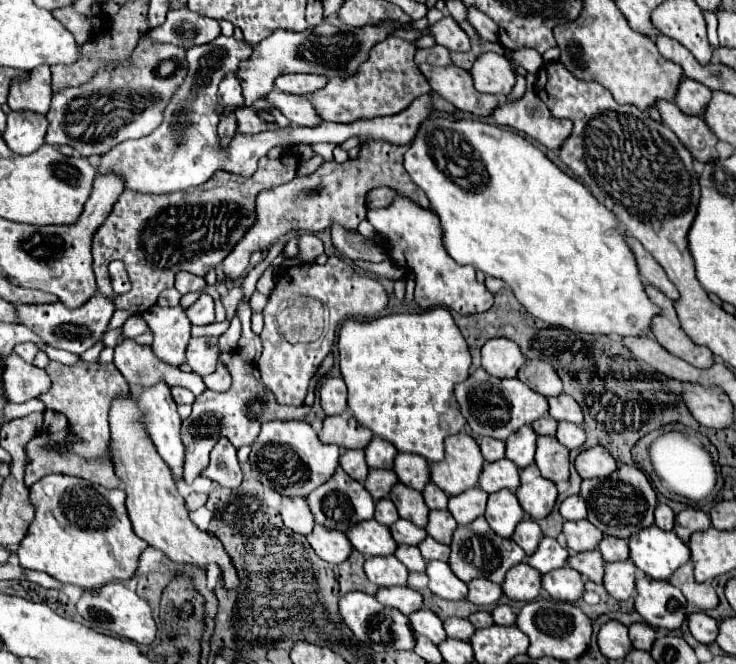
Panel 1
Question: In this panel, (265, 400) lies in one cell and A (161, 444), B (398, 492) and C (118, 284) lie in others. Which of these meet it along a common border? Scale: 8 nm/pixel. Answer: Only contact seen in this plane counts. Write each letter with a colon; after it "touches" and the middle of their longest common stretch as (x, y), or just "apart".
A: touches (184, 449)
B: apart
C: apart

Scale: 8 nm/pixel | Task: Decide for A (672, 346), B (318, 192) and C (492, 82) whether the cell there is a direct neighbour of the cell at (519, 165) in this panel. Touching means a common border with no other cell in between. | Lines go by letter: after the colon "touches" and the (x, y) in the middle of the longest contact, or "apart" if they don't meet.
A: touches (653, 303)
B: touches (413, 181)
C: apart

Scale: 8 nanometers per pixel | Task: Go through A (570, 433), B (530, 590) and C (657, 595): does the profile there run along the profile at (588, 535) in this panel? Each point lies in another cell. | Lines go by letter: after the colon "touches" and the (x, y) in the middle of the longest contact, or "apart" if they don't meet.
A: apart
B: apart
C: apart

